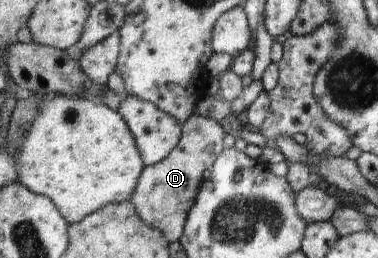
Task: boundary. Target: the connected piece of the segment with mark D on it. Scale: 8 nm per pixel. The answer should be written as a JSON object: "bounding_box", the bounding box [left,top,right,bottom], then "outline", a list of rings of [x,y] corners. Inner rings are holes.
{"bounding_box":[130,114,228,241],"outline":[[[202,114],[192,115],[182,125],[178,147],[158,164],[144,167],[141,171],[130,200],[144,223],[161,230],[168,241],[182,239],[188,214],[205,182],[204,173],[212,169],[219,153],[224,151],[224,141],[228,141],[228,133],[220,125],[220,120]]]}

